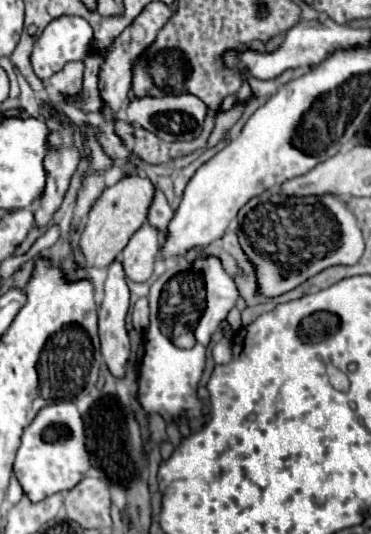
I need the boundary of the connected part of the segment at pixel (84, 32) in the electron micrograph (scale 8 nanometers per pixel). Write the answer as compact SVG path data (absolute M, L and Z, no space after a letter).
M60 16L56 20L52 20L44 32L36 38L32 54L30 54L30 64L34 68L34 74L46 82L52 74L56 74L58 70L62 70L62 66L70 60L84 60L86 54L92 50L92 42L94 42L94 34L92 28L88 26L88 22L80 16Z

